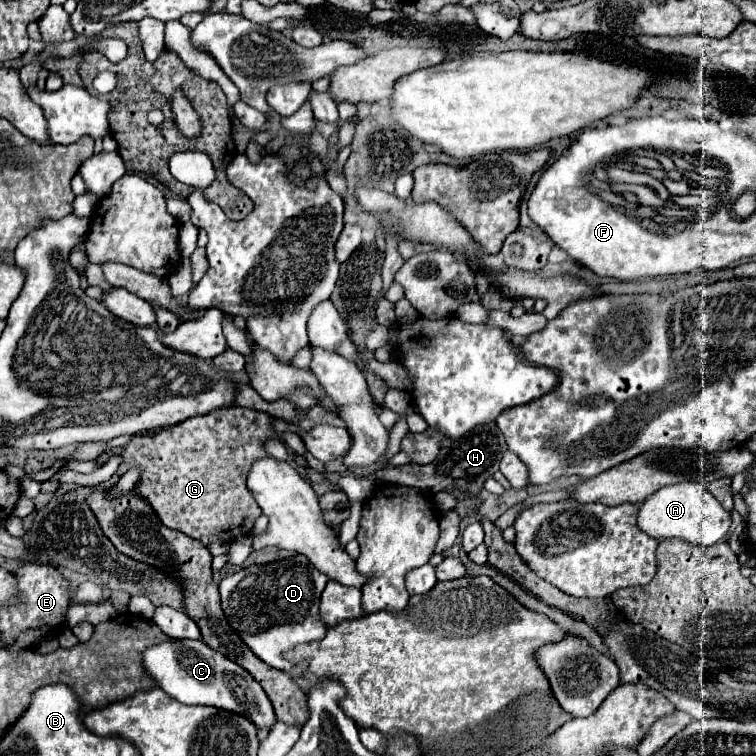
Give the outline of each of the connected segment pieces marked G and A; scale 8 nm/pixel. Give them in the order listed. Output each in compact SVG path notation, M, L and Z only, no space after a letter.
M233 406L155 430L151 436L133 436L121 452L123 462L117 476L129 468L141 468L135 494L151 504L167 528L185 532L205 546L217 540L231 544L247 536L261 516L253 494L247 490L247 472L255 460L269 458L263 446L275 438L273 420L271 414Z
M681 482L681 484L665 486L657 494L649 496L641 504L637 524L639 528L643 528L645 534L657 540L681 538L697 546L713 546L725 540L731 526L731 514L721 506L721 502L703 484Z

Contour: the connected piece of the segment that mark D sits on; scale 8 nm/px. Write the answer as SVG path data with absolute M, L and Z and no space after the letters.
M285 558L269 564L251 564L219 582L221 608L239 634L239 638L269 666L287 672L293 680L299 680L307 668L305 662L293 666L283 660L281 654L295 644L321 640L325 636L325 624L319 616L319 598L327 584L327 576L307 564L307 558Z

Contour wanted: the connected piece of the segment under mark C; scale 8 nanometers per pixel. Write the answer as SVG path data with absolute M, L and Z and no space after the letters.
M171 640L147 648L143 652L143 662L153 680L175 700L183 704L215 706L239 716L247 716L257 728L271 728L277 724L271 700L265 696L261 684L243 670L239 664L231 662L223 654L211 650L203 640Z

